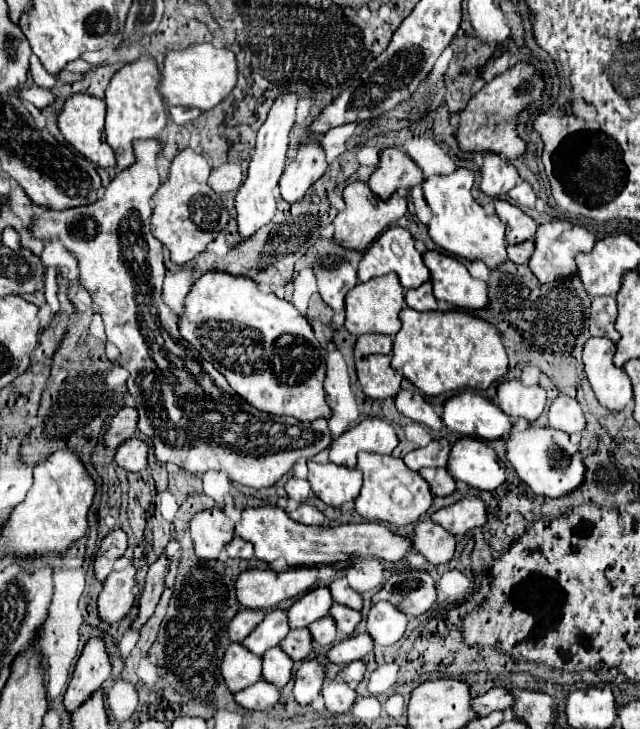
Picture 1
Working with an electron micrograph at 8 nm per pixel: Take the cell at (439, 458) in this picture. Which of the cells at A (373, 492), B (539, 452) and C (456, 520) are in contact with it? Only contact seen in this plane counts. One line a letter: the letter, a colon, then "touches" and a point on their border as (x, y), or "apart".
A: touches (408, 467)
B: apart
C: apart

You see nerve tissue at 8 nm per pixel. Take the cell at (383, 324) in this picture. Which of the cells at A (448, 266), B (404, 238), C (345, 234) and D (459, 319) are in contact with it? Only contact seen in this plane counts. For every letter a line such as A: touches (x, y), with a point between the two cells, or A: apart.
A: apart
B: touches (386, 275)
C: apart
D: touches (400, 320)

